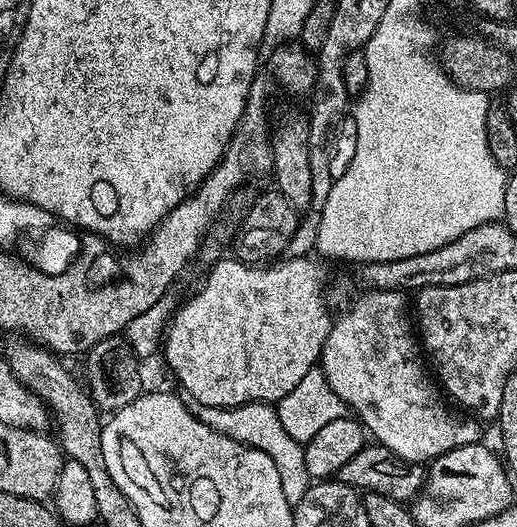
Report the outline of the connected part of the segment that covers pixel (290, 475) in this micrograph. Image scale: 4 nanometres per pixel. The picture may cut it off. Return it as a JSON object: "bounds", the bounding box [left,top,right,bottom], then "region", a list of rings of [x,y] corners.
{"bounds":[182,394,313,505],"region":[[[184,394],[182,400],[201,422],[209,425],[217,433],[233,437],[253,449],[261,449],[261,453],[268,455],[273,460],[273,465],[277,465],[277,473],[281,476],[281,489],[285,489],[285,501],[294,505],[301,501],[301,497],[305,497],[313,480],[305,469],[304,444],[289,437],[285,425],[281,425],[278,410],[272,404],[246,403],[236,407],[210,407],[209,405],[201,405],[201,401],[197,401],[188,394]]]}

